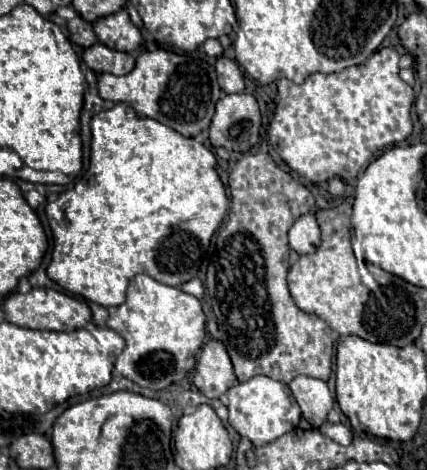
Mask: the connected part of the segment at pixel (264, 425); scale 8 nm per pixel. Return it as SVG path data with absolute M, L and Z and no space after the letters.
M258 375L246 383L236 383L228 389L228 409L230 409L230 425L246 439L250 439L256 447L268 445L280 435L298 427L300 407L286 383L270 379L266 375Z

